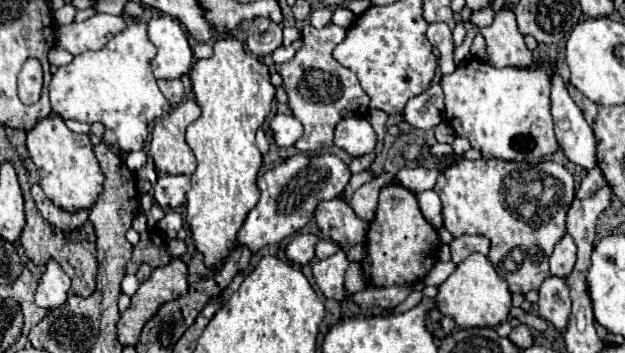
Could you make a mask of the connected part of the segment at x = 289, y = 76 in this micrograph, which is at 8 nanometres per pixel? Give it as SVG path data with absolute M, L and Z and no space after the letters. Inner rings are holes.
M306 24L302 28L304 44L300 52L286 64L278 64L278 72L284 78L284 88L288 94L288 104L294 116L304 124L302 138L294 144L302 152L310 154L324 154L330 152L334 146L334 128L346 116L364 118L368 116L368 96L358 86L358 78L352 70L344 68L332 56L332 50L344 40L346 30L336 24L326 24L324 28L314 28ZM308 80L312 80L308 84Z

